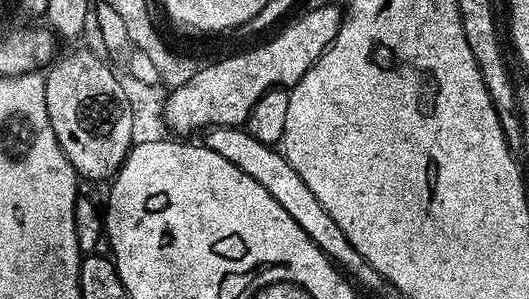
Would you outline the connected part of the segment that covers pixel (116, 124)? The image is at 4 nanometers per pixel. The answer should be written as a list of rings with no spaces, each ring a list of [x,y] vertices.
[[[86,48],[63,50],[45,73],[45,104],[49,123],[56,133],[58,146],[72,163],[75,173],[88,178],[111,177],[121,166],[134,144],[134,110],[123,84],[105,62]]]

